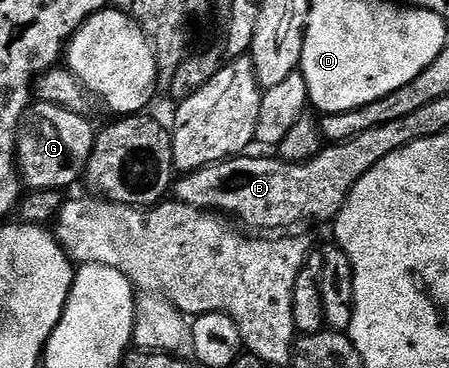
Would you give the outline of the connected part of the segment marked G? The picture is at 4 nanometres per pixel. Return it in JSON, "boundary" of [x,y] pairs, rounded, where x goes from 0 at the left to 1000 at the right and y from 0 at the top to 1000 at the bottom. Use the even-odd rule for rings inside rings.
{"boundary":[[[94,277],[71,280],[51,318],[49,340],[38,361],[38,465],[49,497],[62,514],[134,514],[149,516],[156,500],[167,500],[187,486],[194,443],[207,418],[214,351],[203,351],[203,337],[192,326],[185,304],[156,304],[136,288],[118,288]]]}

